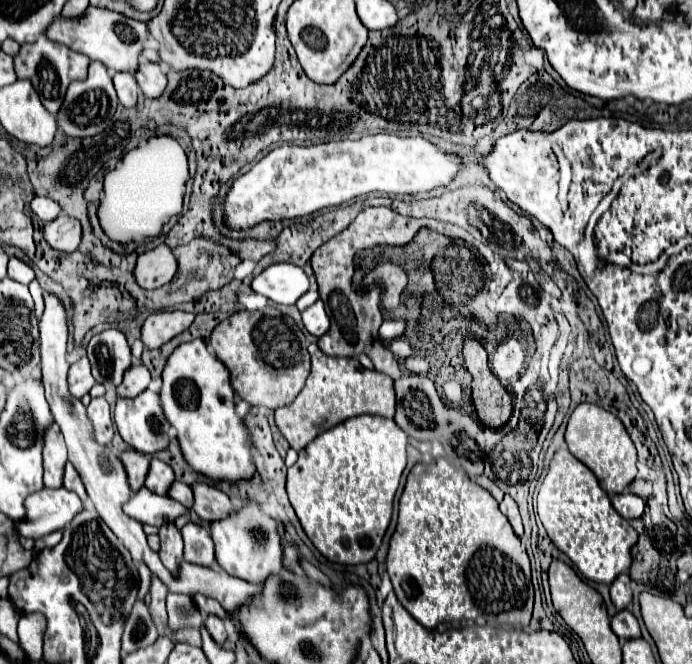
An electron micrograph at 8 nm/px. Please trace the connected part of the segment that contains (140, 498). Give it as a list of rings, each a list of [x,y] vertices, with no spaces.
[[[142,488],[140,492],[134,492],[132,498],[124,504],[124,512],[132,518],[136,518],[142,524],[150,524],[150,526],[162,526],[164,518],[168,520],[176,520],[182,514],[188,514],[188,510],[168,498],[168,496],[160,496],[160,494],[152,494],[152,490]]]

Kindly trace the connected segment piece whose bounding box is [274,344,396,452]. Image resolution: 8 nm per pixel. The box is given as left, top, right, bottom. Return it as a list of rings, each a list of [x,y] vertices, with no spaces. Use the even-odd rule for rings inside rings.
[[[310,344],[308,352],[312,358],[312,370],[306,380],[306,386],[292,404],[278,408],[274,414],[274,422],[280,434],[288,440],[290,448],[300,452],[318,434],[326,432],[328,428],[352,416],[376,414],[384,418],[394,418],[396,396],[394,396],[394,382],[390,376],[362,368],[356,358],[330,358],[322,354],[316,344]]]

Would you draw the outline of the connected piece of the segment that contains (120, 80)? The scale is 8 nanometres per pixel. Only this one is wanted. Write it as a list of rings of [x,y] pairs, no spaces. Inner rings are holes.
[[[116,72],[112,80],[114,80],[114,88],[118,92],[120,104],[124,108],[134,108],[136,102],[138,102],[138,94],[140,94],[136,78],[132,74],[128,74],[128,72]]]

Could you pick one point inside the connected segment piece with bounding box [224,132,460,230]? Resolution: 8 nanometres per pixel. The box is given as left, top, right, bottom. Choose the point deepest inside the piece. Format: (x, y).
(291, 181)

